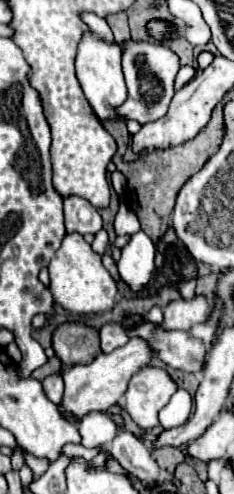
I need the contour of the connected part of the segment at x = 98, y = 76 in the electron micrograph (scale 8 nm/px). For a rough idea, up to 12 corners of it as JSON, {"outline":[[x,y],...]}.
{"outline":[[96,34],[78,46],[76,76],[100,120],[126,102],[120,48]]}

